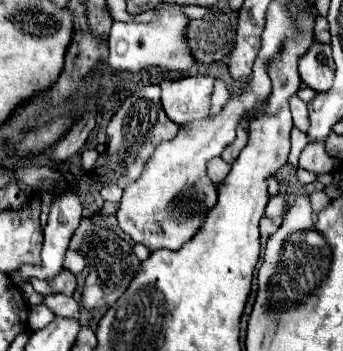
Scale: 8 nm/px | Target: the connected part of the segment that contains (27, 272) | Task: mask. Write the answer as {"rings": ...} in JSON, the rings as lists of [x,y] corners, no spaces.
{"rings":[[[64,190],[54,198],[48,212],[48,222],[44,226],[44,248],[42,266],[20,266],[18,274],[22,282],[30,278],[48,280],[62,270],[64,252],[68,250],[74,230],[80,226],[82,206],[74,190]]]}

